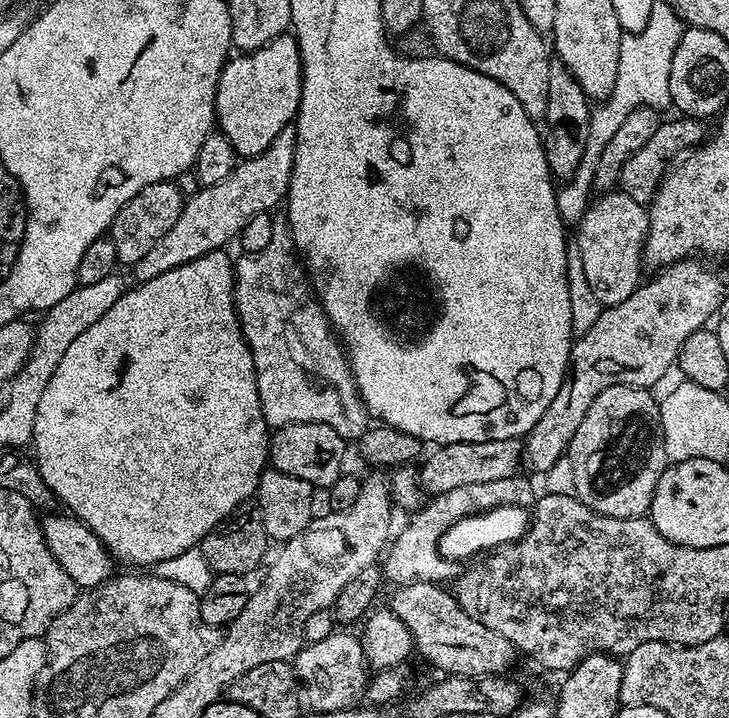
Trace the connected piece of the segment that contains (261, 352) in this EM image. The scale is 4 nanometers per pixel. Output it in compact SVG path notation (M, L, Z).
M273 219L272 225L274 238L270 246L266 246L266 250L244 252L241 260L237 259L234 264L236 314L240 317L240 329L254 358L262 414L273 429L298 422L318 422L338 430L345 441L355 441L364 431L370 417L360 397L360 389L356 387L356 380L352 377L352 366L348 362L345 345L328 323L324 305L320 303L302 257L292 241L287 219Z

